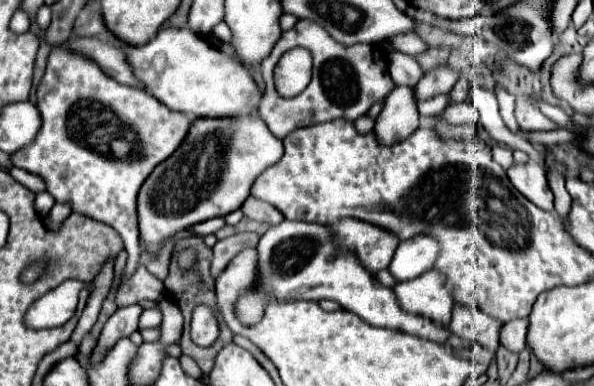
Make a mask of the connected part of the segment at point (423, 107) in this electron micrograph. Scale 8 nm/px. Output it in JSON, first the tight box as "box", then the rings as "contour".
{"box":[418,96,448,116],"contour":[[[434,96],[434,98],[430,98],[430,100],[424,100],[424,102],[420,102],[418,104],[418,112],[420,112],[420,116],[438,116],[444,108],[446,108],[446,104],[448,104],[448,96]]]}

